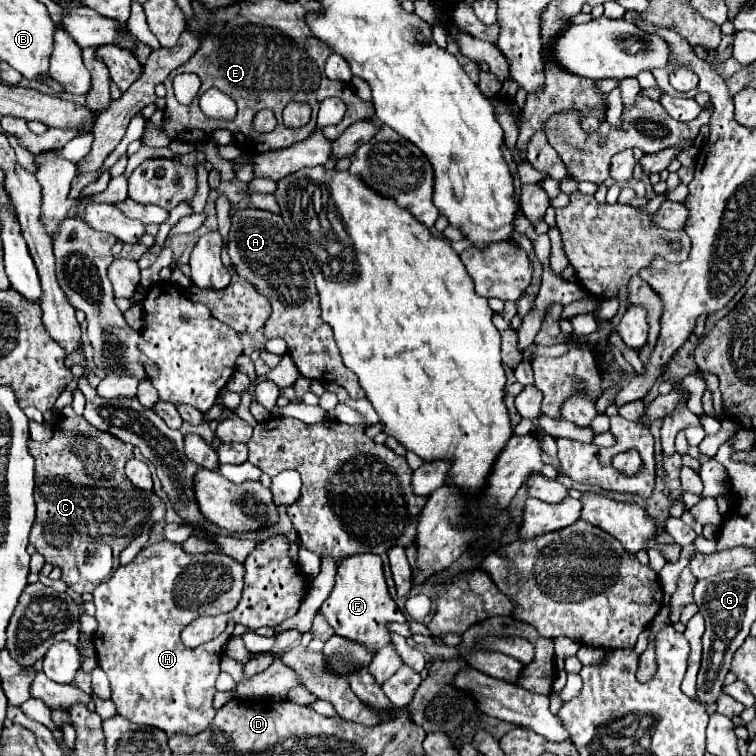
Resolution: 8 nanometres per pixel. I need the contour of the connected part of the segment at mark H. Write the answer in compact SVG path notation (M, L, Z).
M168 540L148 544L130 564L118 566L108 580L100 582L100 586L92 592L92 602L96 606L94 616L98 620L98 630L92 640L98 652L98 666L110 680L112 702L116 704L120 716L132 720L134 724L164 730L168 738L176 734L194 736L210 726L216 714L212 698L216 694L214 682L220 674L220 654L232 636L234 622L230 620L218 638L198 648L186 648L180 640L180 632L200 616L232 612L240 600L242 586L244 566L234 558L226 554L186 554L180 544L172 544Z

